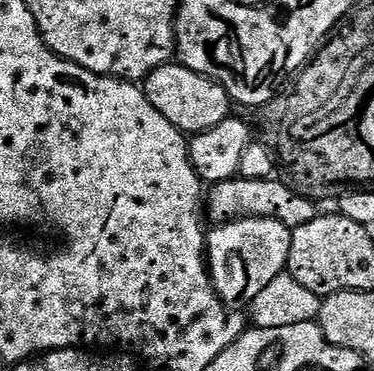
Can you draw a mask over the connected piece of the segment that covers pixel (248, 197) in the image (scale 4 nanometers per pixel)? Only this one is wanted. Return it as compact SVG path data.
M236 176L228 182L216 182L205 198L206 213L209 218L211 214L215 224L233 222L236 218L272 218L288 226L291 231L301 224L309 224L317 216L316 203L308 195L296 192L286 181L275 181L274 177L249 180Z

